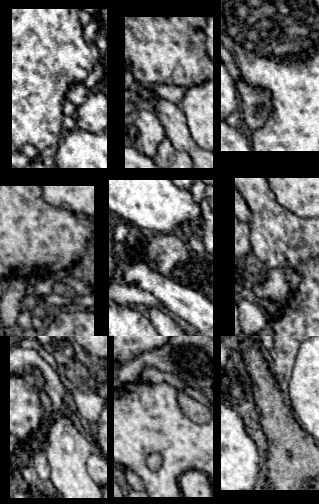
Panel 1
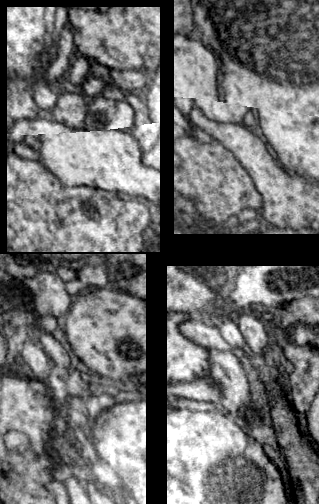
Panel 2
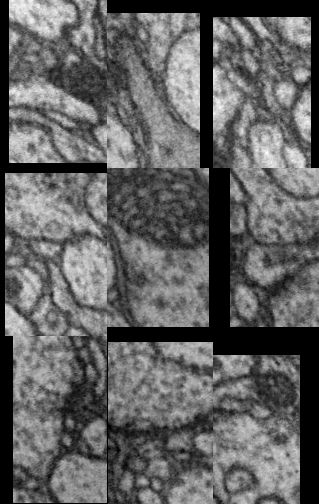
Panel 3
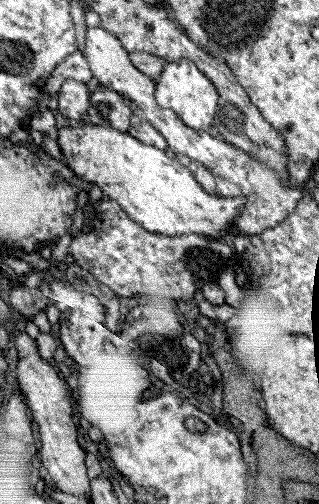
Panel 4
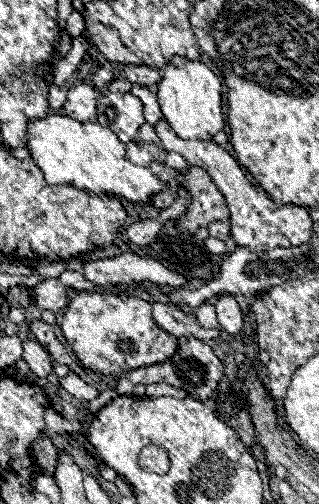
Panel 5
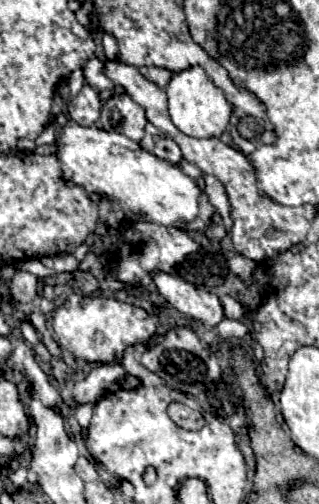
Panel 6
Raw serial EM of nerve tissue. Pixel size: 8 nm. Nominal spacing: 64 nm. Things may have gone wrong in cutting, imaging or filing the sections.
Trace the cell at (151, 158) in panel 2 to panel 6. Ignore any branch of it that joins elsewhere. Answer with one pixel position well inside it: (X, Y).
(155, 141)

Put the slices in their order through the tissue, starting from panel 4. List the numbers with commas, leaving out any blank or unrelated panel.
4, 6, 1, 3, 5, 2

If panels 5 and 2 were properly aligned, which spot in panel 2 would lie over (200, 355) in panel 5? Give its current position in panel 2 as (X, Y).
(222, 368)

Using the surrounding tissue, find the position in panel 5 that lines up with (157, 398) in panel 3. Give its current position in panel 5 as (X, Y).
(49, 224)

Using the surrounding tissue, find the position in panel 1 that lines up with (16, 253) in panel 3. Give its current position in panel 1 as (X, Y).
(135, 97)

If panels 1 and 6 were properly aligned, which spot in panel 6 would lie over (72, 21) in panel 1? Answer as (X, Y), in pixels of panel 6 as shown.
(61, 12)

